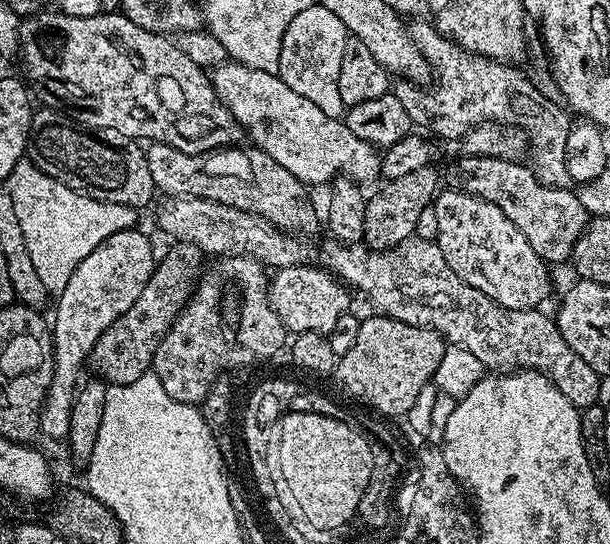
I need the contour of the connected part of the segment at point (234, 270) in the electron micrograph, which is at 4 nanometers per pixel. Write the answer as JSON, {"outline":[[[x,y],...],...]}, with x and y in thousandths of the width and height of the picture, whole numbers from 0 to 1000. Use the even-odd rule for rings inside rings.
{"outline":[[[362,471],[351,482],[356,483],[352,483],[344,496],[341,491],[341,494],[331,502],[326,517],[321,520],[316,546],[311,548],[308,559],[297,568],[297,579],[284,590],[277,608],[259,625],[257,638],[251,649],[248,686],[254,691],[261,691],[261,706],[267,706],[267,713],[272,717],[274,728],[280,728],[280,735],[293,735],[295,739],[307,739],[311,743],[330,743],[336,730],[341,728],[341,721],[349,710],[349,702],[354,695],[367,689],[370,684],[384,684],[382,680],[392,678],[393,673],[415,673],[420,665],[434,665],[439,658],[451,656],[454,642],[466,632],[467,621],[470,629],[467,597],[457,588],[457,581],[448,564],[448,557],[441,553],[443,513],[438,509],[436,491],[430,489],[426,482],[420,480],[420,476],[400,471]]]}

